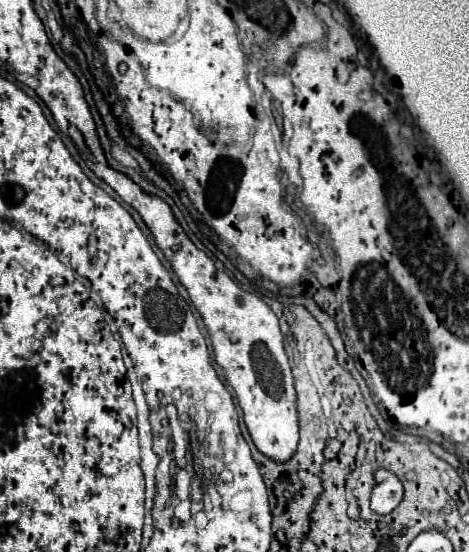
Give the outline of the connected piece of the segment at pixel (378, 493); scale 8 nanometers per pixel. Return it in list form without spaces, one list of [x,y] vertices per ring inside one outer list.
[[[378,470],[376,472],[376,482],[378,482],[378,486],[372,490],[370,508],[376,514],[388,514],[402,500],[402,494],[404,494],[402,482],[388,470]]]

